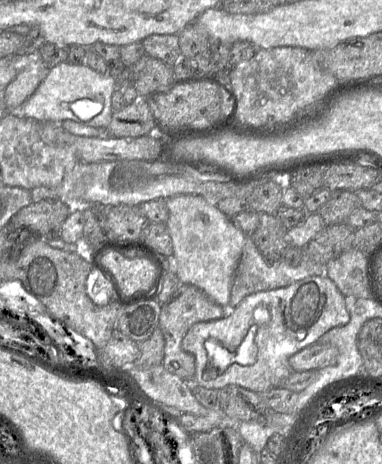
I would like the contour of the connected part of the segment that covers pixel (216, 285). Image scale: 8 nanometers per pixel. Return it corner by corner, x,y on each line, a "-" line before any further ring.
178,195
165,199
169,217
166,222
173,246
172,265
182,284
193,285
223,308
228,308
235,272
247,236
237,228
231,218
217,207
217,201
208,201
198,195

